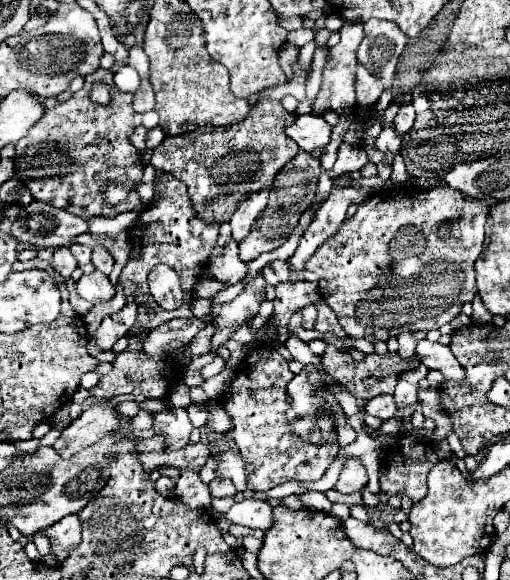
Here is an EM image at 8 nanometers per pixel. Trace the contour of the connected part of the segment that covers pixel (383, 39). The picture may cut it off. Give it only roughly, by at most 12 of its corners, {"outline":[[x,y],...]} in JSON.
{"outline":[[389,20],[363,22],[357,62],[391,86],[407,36]]}

